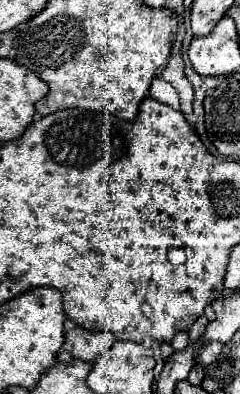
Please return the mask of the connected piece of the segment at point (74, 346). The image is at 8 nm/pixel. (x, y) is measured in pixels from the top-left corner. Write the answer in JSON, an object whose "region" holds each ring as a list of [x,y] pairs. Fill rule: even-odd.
{"region":[[[80,325],[72,331],[66,331],[64,335],[64,349],[76,357],[76,359],[82,359],[82,361],[88,361],[92,363],[96,359],[96,355],[100,355],[100,351],[106,351],[108,347],[112,347],[112,339],[116,339],[112,333],[104,333],[104,331],[98,331],[98,333],[92,333],[88,329],[82,329]]]}

